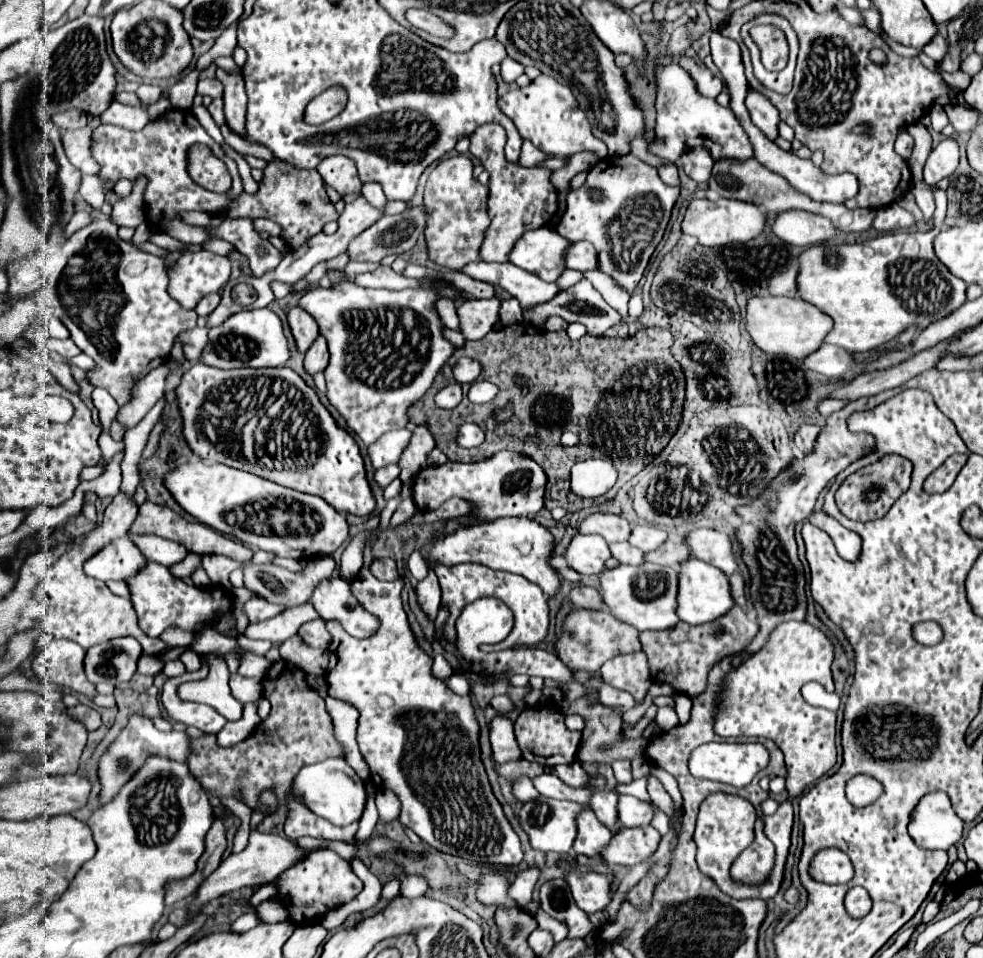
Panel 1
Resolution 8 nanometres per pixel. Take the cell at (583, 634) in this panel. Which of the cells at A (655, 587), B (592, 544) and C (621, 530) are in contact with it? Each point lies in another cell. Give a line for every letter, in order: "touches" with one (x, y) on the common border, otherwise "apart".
A: touches (622, 619)
B: apart
C: apart

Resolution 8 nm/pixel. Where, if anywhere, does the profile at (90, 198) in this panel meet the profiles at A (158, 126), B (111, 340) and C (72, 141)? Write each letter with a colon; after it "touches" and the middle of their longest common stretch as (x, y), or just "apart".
A: touches (103, 179)
B: touches (93, 208)
C: touches (89, 174)

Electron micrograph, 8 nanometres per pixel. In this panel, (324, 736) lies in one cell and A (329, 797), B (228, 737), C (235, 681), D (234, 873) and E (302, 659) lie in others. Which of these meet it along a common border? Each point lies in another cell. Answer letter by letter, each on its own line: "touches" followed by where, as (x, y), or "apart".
A: touches (296, 774)
B: touches (237, 742)
C: touches (262, 687)
D: touches (259, 798)
E: touches (295, 664)

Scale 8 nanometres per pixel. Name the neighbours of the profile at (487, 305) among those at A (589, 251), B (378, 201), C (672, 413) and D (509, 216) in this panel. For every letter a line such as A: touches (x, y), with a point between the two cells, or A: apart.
A: apart
B: apart
C: touches (480, 339)
D: apart

